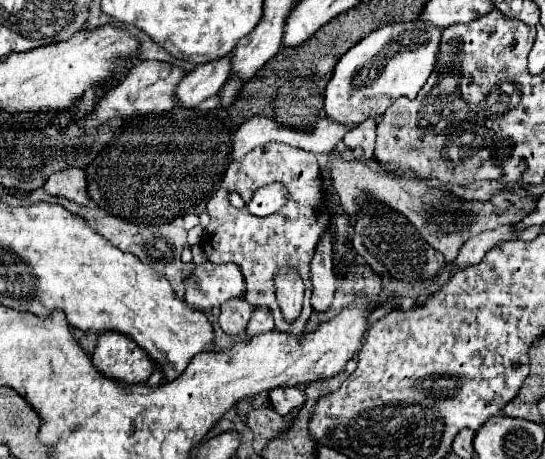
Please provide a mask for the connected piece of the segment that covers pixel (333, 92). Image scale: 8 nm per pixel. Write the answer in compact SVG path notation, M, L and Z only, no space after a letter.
M421 20L387 24L373 30L337 62L333 78L325 88L327 116L353 128L367 118L381 118L393 100L401 96L413 100L435 68L441 32L443 28L433 28L433 24L425 24Z

